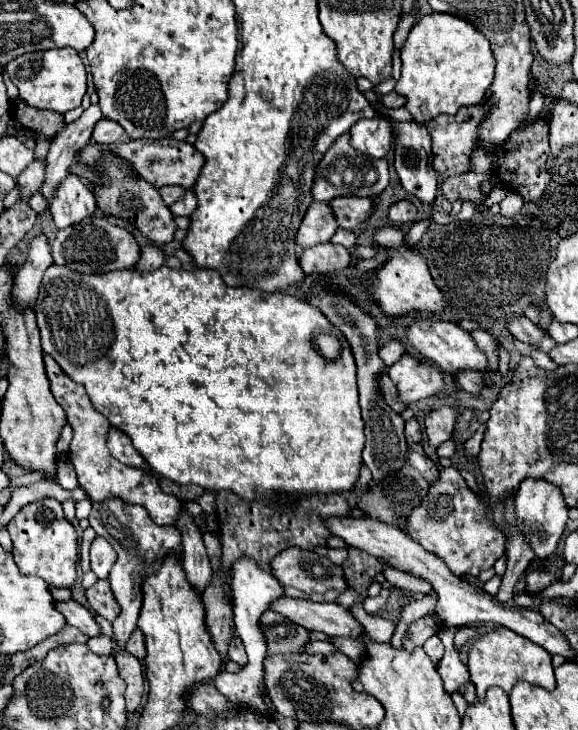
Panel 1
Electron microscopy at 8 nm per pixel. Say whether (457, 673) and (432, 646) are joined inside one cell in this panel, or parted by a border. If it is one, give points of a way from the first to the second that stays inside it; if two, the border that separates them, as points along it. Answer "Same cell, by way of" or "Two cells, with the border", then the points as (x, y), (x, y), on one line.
Two cells, with the border (436, 635), (440, 638), (441, 642), (443, 643), (443, 646), (445, 647), (443, 658), (437, 665)

